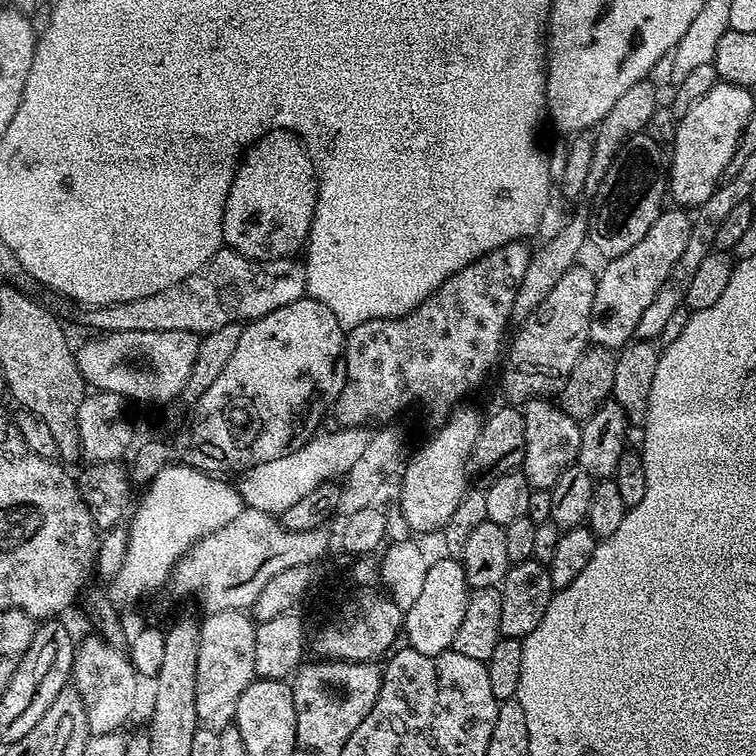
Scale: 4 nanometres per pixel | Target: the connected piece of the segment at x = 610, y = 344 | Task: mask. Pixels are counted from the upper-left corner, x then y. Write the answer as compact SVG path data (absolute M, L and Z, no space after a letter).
M683 207L670 208L661 211L654 226L646 230L646 238L642 238L638 246L626 250L626 254L618 258L608 260L605 268L598 272L588 335L593 345L619 350L629 343L636 335L642 310L646 310L646 306L654 302L658 290L662 290L662 282L668 280L670 270L678 262L678 258L682 258L682 250L686 250L686 242L690 238L693 217Z

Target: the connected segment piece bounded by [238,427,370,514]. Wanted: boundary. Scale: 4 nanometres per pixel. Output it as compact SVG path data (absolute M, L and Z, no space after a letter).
M341 427L336 431L340 432L328 432L325 436L317 434L291 449L282 458L274 458L247 469L238 481L241 501L259 512L282 514L323 484L335 481L335 476L343 477L354 466L354 462L362 458L370 436L359 428Z

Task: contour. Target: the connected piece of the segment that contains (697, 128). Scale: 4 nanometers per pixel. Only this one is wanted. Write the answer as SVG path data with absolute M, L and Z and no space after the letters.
M718 82L710 90L710 94L706 94L706 98L698 98L698 102L694 102L694 106L690 106L690 110L686 110L686 114L679 117L675 125L676 140L670 145L670 175L668 177L670 196L671 199L672 196L676 199L673 201L677 205L688 210L699 209L700 205L706 202L706 198L710 198L710 194L714 194L720 187L724 180L726 166L730 166L730 158L734 158L734 150L740 141L740 132L754 111L752 94L749 89L739 88L736 84Z

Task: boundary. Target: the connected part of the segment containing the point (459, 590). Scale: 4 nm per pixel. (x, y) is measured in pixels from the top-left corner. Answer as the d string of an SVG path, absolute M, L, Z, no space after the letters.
M456 558L443 559L433 559L429 563L422 594L418 594L414 606L406 609L402 616L402 632L405 637L408 635L407 647L427 656L437 656L440 652L449 651L458 634L458 626L462 626L462 618L466 618L466 602L470 589L463 563Z

